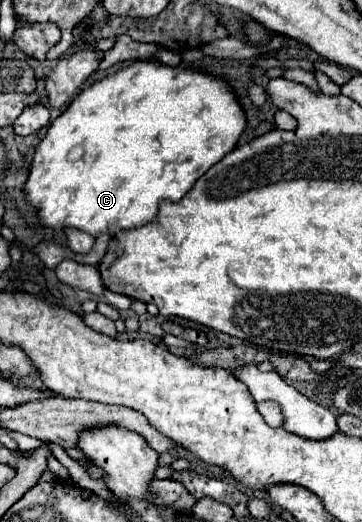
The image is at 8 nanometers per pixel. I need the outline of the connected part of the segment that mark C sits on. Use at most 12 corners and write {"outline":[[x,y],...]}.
{"outline":[[153,61],[85,87],[27,201],[55,229],[145,225],[237,147],[209,73]]}

